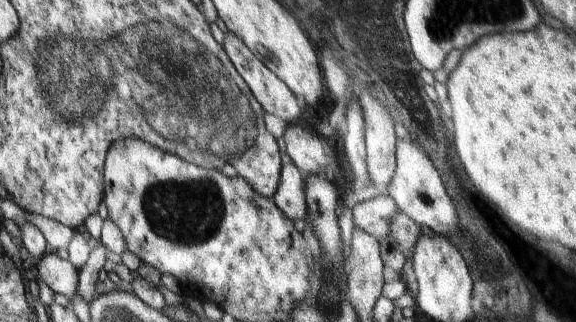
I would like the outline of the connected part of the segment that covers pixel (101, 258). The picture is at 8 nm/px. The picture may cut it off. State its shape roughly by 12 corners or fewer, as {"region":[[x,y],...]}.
{"region":[[100,240],[79,271],[77,292],[87,304],[97,296],[107,252]]}

